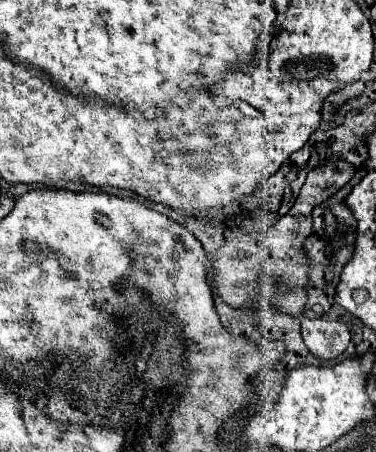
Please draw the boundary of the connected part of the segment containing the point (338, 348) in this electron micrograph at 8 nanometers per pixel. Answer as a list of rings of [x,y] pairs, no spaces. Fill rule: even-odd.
[[[303,317],[301,335],[307,349],[319,359],[339,357],[351,341],[349,329],[343,321],[323,321]]]

